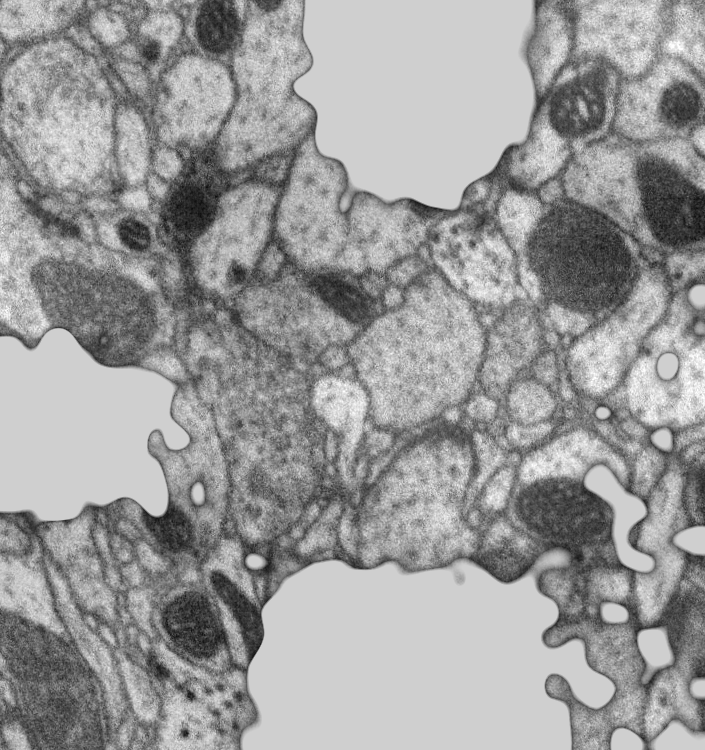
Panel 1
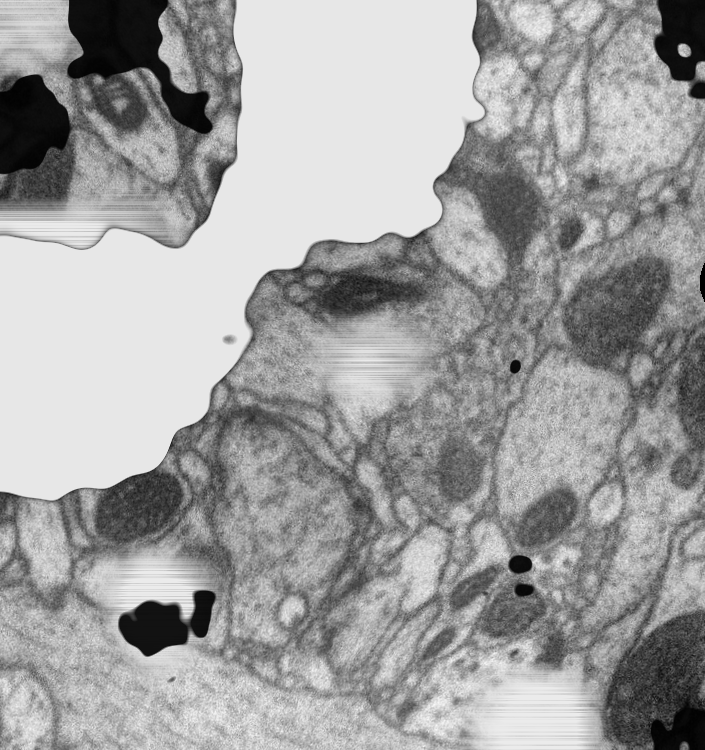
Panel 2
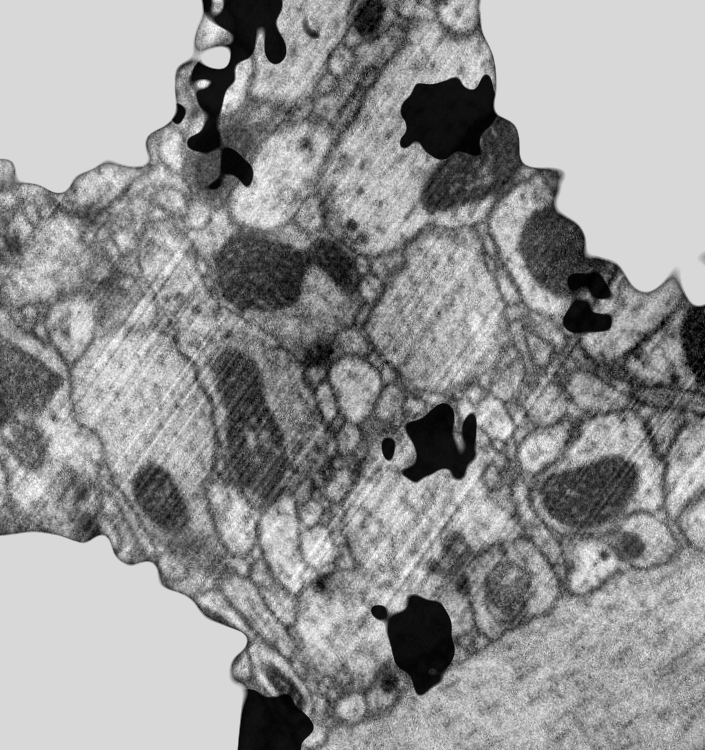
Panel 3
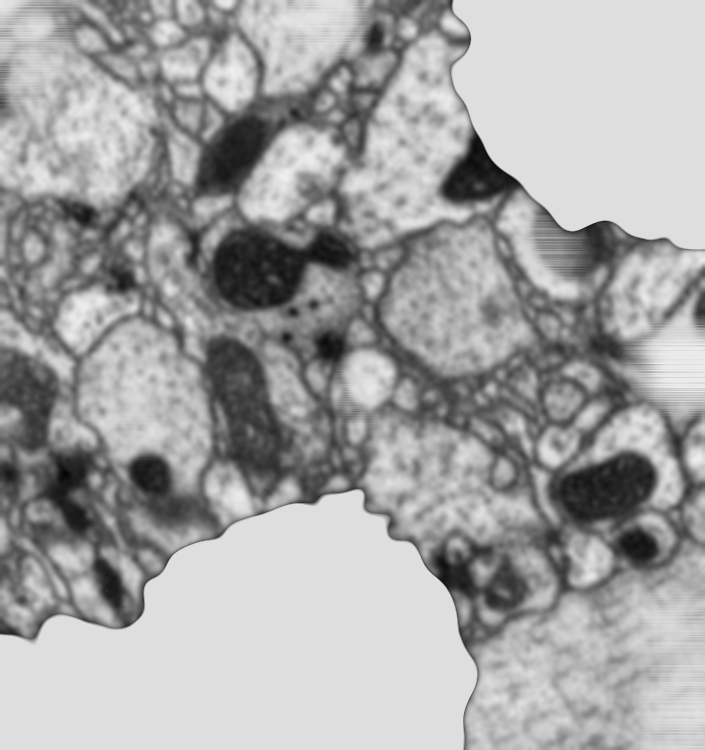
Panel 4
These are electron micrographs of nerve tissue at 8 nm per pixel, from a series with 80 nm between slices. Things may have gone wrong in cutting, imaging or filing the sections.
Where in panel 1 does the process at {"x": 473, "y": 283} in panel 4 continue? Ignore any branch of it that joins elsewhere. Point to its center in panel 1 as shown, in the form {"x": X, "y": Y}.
{"x": 416, "y": 360}

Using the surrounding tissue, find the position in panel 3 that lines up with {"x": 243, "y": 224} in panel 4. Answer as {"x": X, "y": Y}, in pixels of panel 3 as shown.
{"x": 243, "y": 221}

